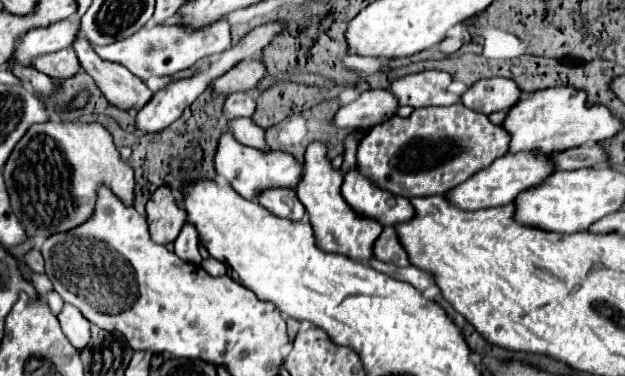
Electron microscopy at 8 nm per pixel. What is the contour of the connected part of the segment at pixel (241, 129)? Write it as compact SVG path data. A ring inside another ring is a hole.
M236 119L232 121L232 135L248 145L248 147L256 147L256 149L268 149L264 143L264 129L258 127L252 119Z

